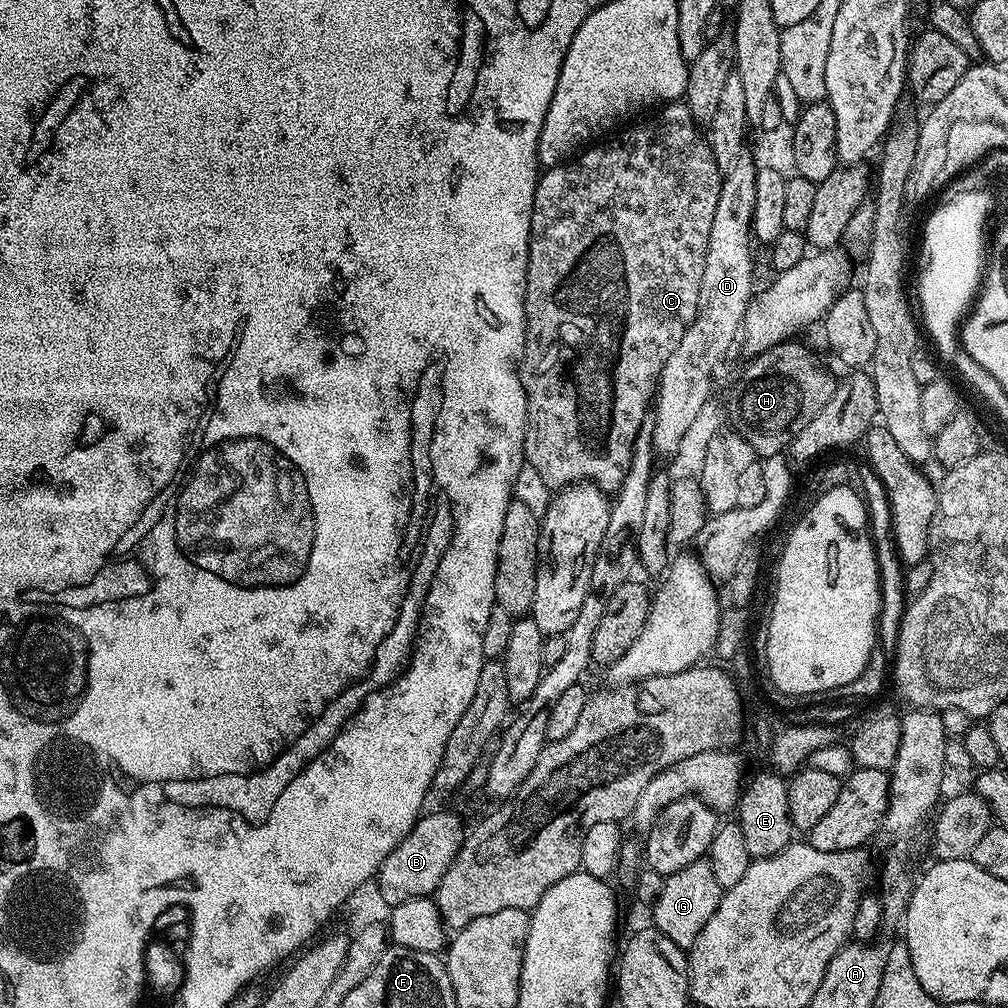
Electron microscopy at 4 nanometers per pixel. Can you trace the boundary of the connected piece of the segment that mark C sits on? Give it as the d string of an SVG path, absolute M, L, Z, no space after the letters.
M669 102L657 112L660 113L653 120L622 133L609 144L597 143L585 147L575 158L547 169L536 181L524 295L524 355L519 370L528 403L524 458L530 466L534 466L534 470L538 470L542 482L546 482L546 486L553 490L566 488L570 484L591 482L606 494L620 491L626 472L630 470L632 443L638 438L641 426L649 419L662 366L666 366L666 358L670 358L678 342L682 342L682 334L686 334L698 310L704 255L710 242L710 226L714 226L714 210L718 210L722 173L718 162L714 162L714 154L705 133L698 127L684 102Z

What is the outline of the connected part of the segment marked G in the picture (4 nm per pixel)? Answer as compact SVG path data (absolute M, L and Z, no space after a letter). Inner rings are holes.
M701 858L690 862L690 866L682 866L674 874L664 877L662 894L658 894L655 904L651 905L651 923L670 942L674 942L680 948L690 950L702 934L706 922L710 922L710 914L718 910L722 889L718 886L718 878L714 878L714 870L710 870L707 859Z

